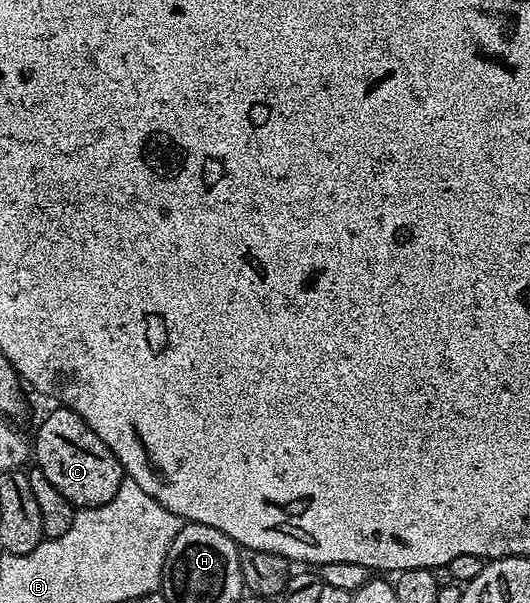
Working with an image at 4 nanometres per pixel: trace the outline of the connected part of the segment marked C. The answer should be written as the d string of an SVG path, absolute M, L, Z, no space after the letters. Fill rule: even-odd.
M56 407L41 423L36 441L34 437L34 461L42 475L46 475L46 479L50 479L50 483L54 483L54 487L66 495L69 503L82 509L96 509L99 505L110 503L126 479L114 451L110 451L110 447L106 447L106 443L102 443L94 431L90 431L82 415L63 407Z

